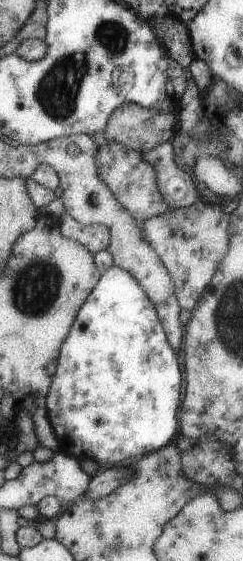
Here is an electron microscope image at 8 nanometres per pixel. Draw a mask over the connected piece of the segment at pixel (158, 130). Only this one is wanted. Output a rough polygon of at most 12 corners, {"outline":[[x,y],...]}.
{"outline":[[176,100],[162,112],[124,103],[102,132],[138,152],[173,138]]}

